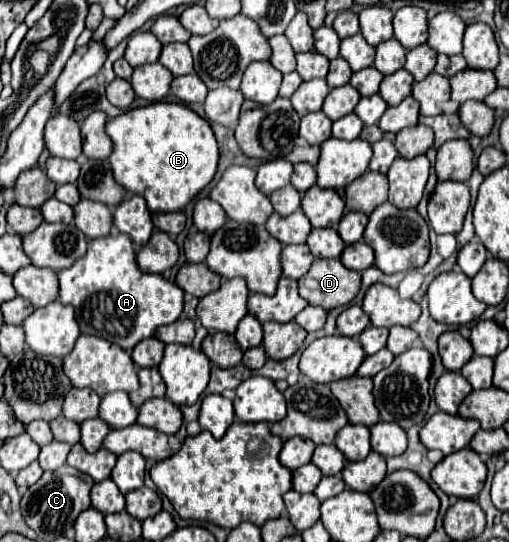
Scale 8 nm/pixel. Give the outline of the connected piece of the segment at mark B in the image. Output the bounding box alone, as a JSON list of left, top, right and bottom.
[107,102,219,212]

